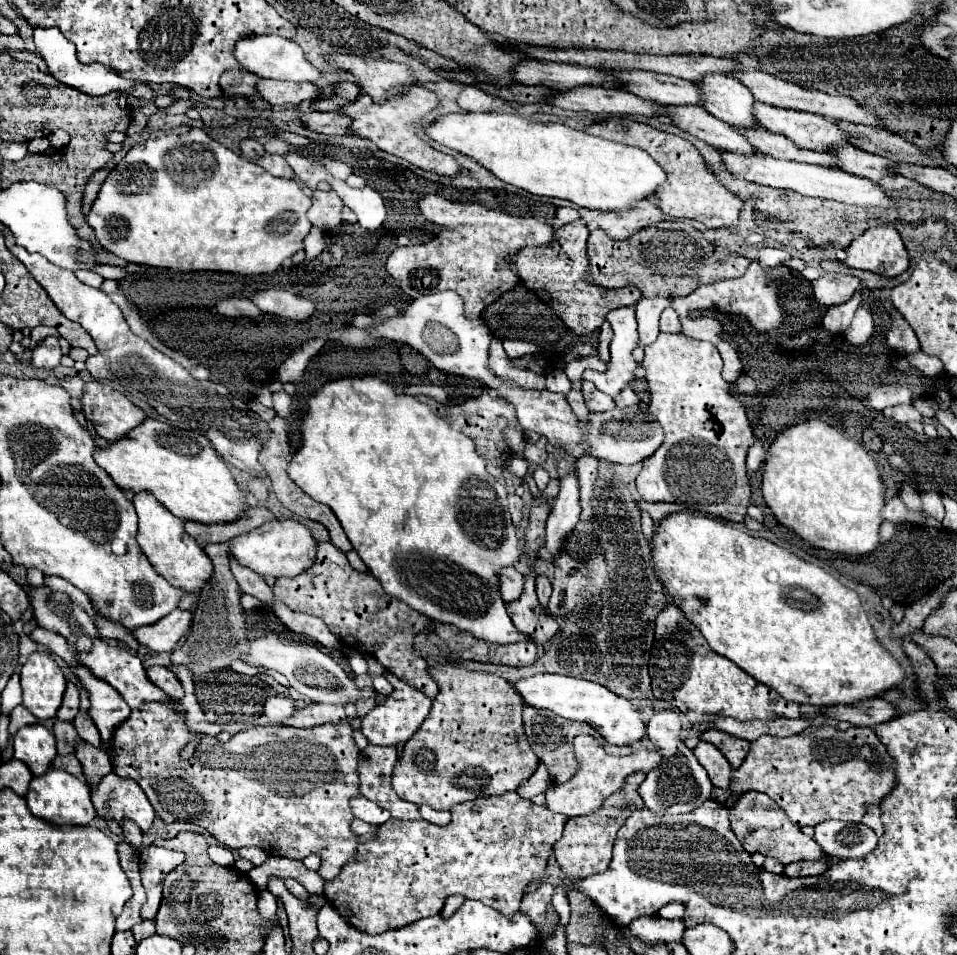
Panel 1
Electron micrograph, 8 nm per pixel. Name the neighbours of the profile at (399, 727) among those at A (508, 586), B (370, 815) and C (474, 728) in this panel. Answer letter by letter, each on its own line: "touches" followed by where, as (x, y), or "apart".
A: apart
B: apart
C: touches (421, 723)

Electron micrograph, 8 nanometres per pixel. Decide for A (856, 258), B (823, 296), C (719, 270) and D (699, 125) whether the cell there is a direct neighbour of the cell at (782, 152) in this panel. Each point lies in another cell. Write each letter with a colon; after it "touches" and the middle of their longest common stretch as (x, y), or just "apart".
A: apart
B: apart
C: apart
D: touches (749, 142)

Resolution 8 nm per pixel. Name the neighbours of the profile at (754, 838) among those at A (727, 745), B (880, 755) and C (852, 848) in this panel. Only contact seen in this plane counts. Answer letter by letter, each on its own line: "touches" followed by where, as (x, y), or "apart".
A: apart
B: touches (776, 803)
C: touches (818, 843)

